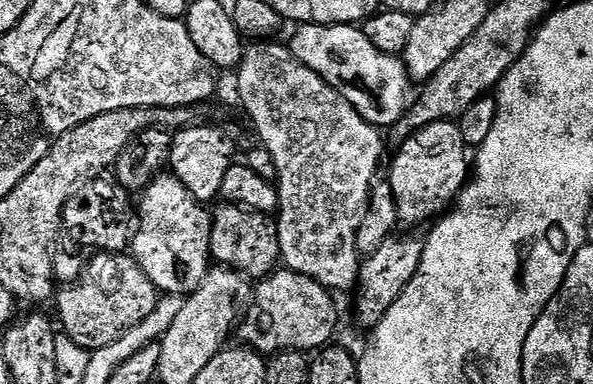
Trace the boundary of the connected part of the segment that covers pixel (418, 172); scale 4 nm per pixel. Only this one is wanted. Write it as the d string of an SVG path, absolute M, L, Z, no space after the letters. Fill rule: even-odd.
M455 121L429 123L429 127L417 131L396 149L399 150L391 161L389 184L397 205L399 225L434 222L452 208L469 180L469 146L461 139L458 124Z

